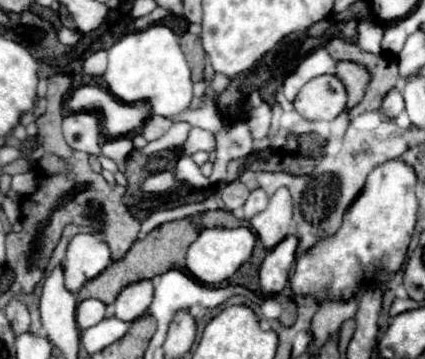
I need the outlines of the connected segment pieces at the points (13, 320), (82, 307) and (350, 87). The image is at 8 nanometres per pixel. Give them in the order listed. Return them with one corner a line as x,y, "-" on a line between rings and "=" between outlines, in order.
11,301
5,307
5,315
7,315
9,323
11,323
11,329
15,331
15,337
29,331
29,311
21,301
=
97,299
81,301
79,307
77,307
77,325
79,325
79,329
85,331
85,329
97,325
99,321
103,321
105,309
107,307
101,301
97,301
=
339,61
335,77
345,85
347,109
353,109
363,99
363,95
367,91
369,73
363,67
359,67
359,65
351,63
351,61

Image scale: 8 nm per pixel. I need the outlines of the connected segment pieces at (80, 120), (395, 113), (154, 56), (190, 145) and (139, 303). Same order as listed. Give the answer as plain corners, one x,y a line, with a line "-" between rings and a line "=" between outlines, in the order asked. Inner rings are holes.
93,111
73,113
63,119
63,133
69,147
85,153
101,153
99,137
101,137
101,119
=
393,89
387,93
387,97
383,99
383,111
387,113
389,119
397,119
403,111
403,97
=
151,25
145,31
123,35
109,51
109,67
103,75
109,91
123,103
145,99
151,111
161,117
173,117
185,111
193,99
191,71
179,47
177,35
165,25
=
195,127
195,129
189,131
185,143
183,143
181,147
177,147
177,149
179,149
183,155
187,155
187,157
191,157
191,155
197,153
197,151
207,151
207,153
211,153
211,151
215,151
215,135
209,133
209,131
205,131
205,129
=
143,279
143,281
131,283
117,295
113,303
113,313
121,321
135,321
149,309
151,299
153,299
151,281

